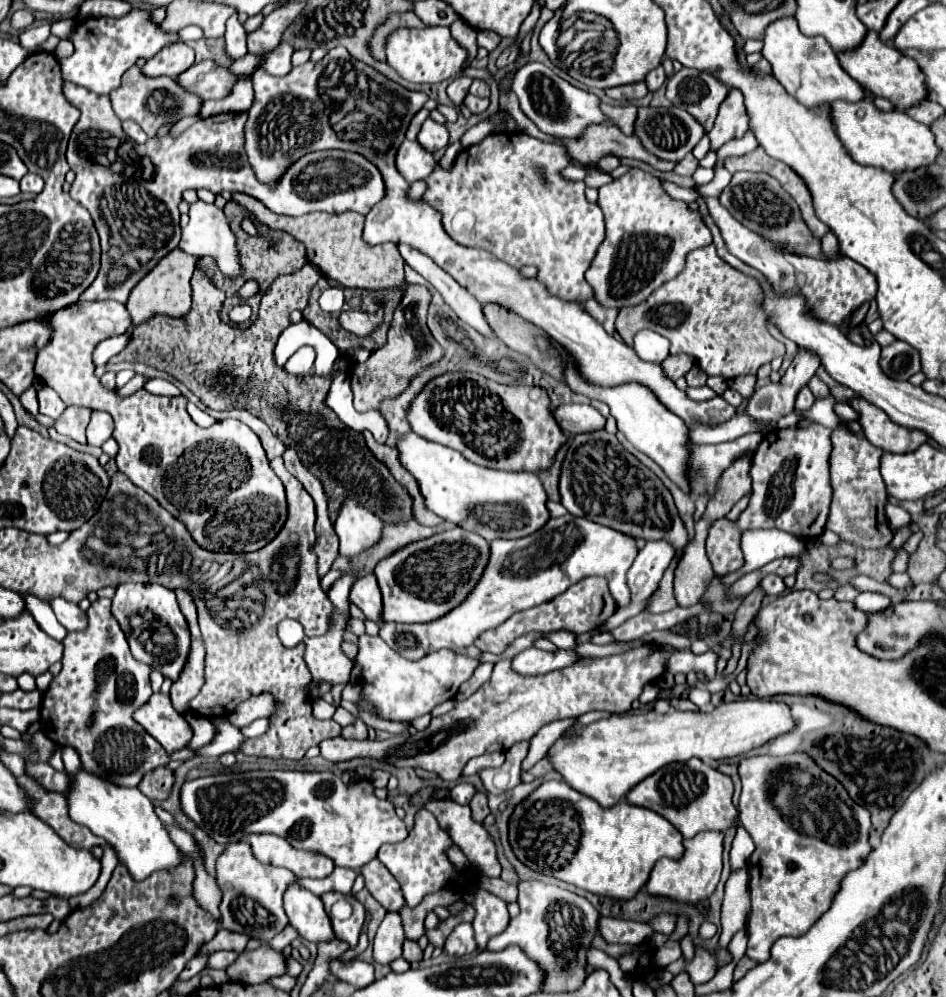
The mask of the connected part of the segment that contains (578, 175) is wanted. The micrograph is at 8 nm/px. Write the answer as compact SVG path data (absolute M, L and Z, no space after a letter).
M566 166L564 170L560 170L560 176L564 180L570 180L570 182L580 182L580 180L584 180L586 172L580 170L580 168L576 168L576 166Z

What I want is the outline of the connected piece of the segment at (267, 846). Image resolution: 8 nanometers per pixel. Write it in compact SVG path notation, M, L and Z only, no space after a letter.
M250 834L248 842L260 862L284 866L298 878L326 878L334 870L334 862L328 856L298 850L276 834Z

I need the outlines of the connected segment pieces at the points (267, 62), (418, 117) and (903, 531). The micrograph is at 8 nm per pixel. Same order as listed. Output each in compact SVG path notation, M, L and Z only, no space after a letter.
M284 42L284 44L280 44L274 52L266 54L266 56L262 58L262 64L260 64L260 66L262 66L264 70L268 70L270 74L274 74L274 76L284 76L284 74L288 74L290 68L292 68L292 64L290 64L292 52L294 52L294 46L292 46L290 42Z
M422 108L412 119L405 137L408 140L414 141L418 135L418 132L423 124L423 122L429 117L429 111Z
M911 523L900 527L898 532L893 536L892 542L890 543L889 548L898 549L903 546L906 540L912 535L909 526Z

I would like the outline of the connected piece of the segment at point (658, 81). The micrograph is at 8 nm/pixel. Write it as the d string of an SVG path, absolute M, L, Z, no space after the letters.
M658 66L656 70L652 70L648 74L648 78L646 78L646 86L648 86L650 92L656 92L664 82L666 82L666 74L664 74L664 68L662 66Z

